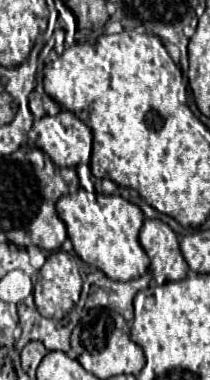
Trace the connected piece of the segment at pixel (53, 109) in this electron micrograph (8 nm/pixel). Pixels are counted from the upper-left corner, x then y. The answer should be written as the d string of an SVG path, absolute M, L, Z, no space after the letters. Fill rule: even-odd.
M39 82L29 95L29 108L34 119L40 119L43 115L53 116L60 112L60 105L45 93L42 82Z

